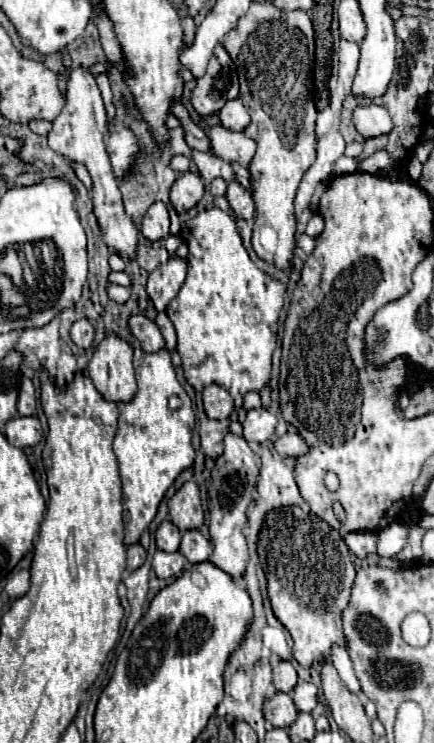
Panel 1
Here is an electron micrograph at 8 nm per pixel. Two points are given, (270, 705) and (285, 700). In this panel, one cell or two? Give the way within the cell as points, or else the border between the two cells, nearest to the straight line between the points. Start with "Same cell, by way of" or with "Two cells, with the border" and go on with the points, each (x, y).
Same cell, by way of (277, 700)

